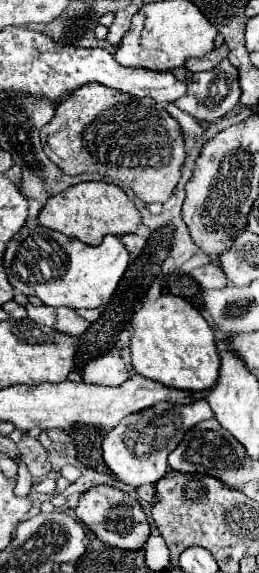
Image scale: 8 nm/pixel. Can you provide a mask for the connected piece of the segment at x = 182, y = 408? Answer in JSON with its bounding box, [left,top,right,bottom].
[103,399,213,487]

